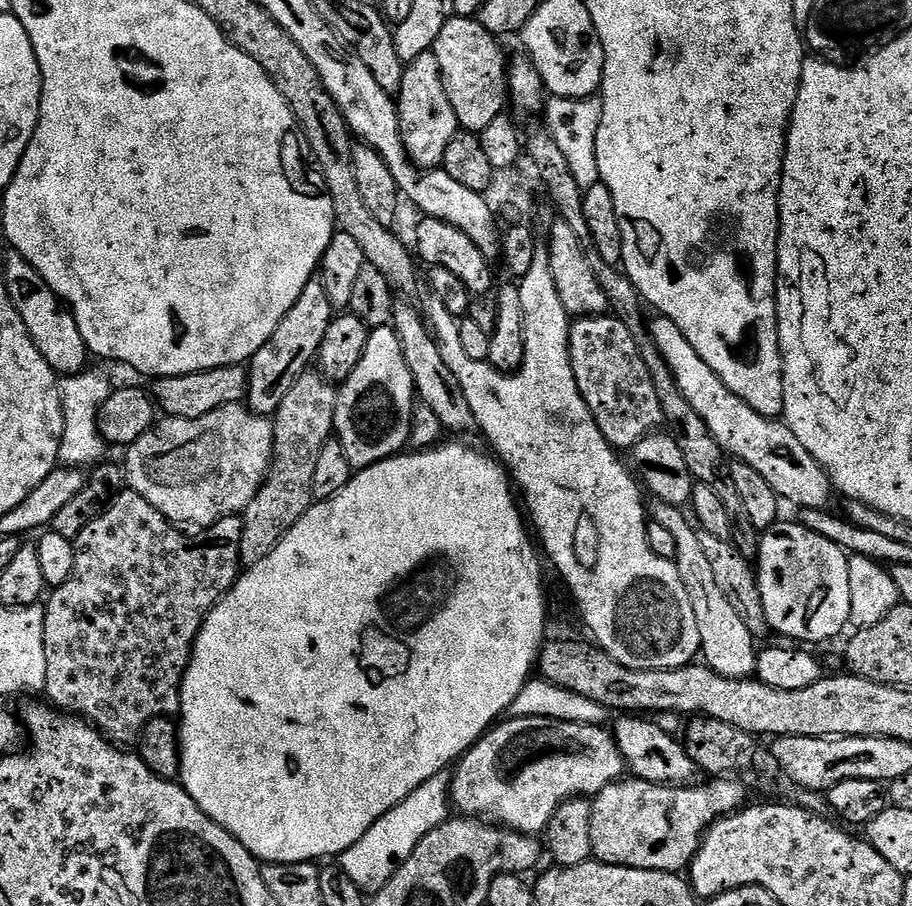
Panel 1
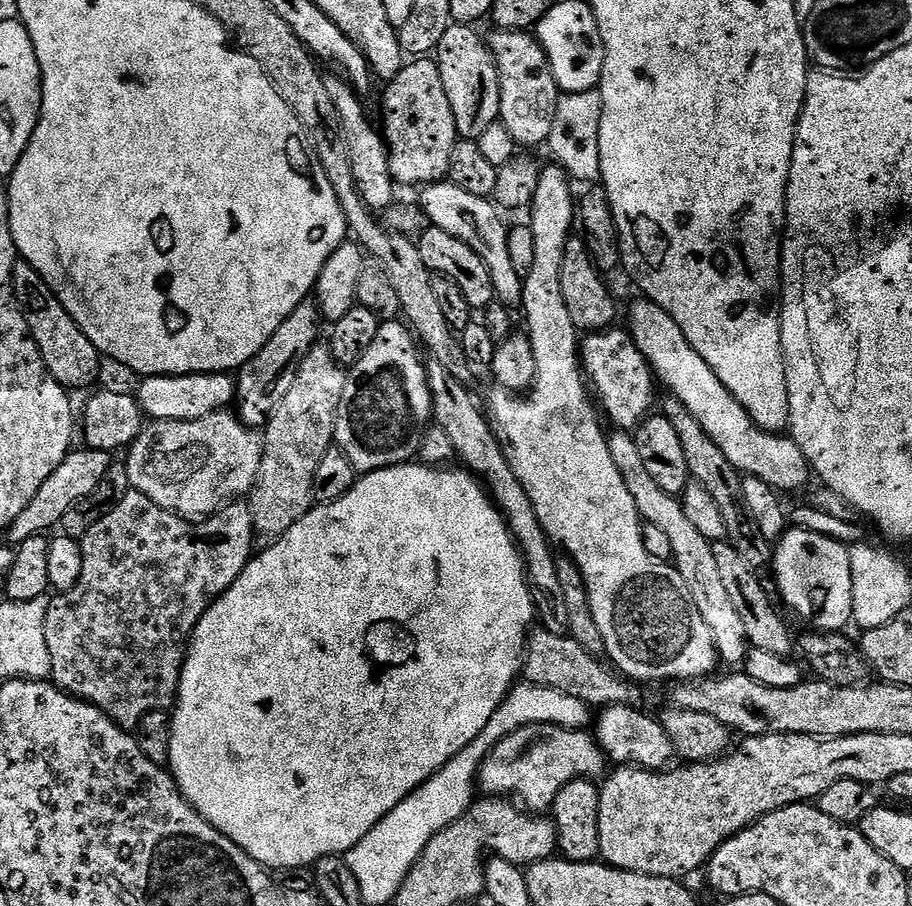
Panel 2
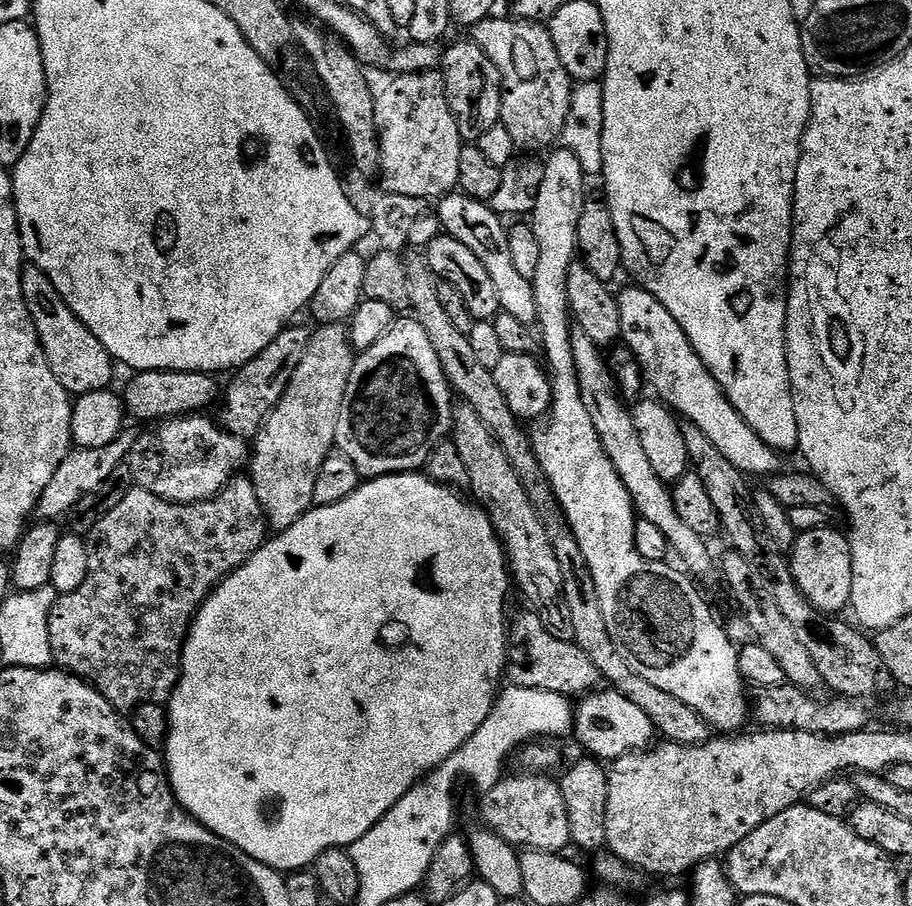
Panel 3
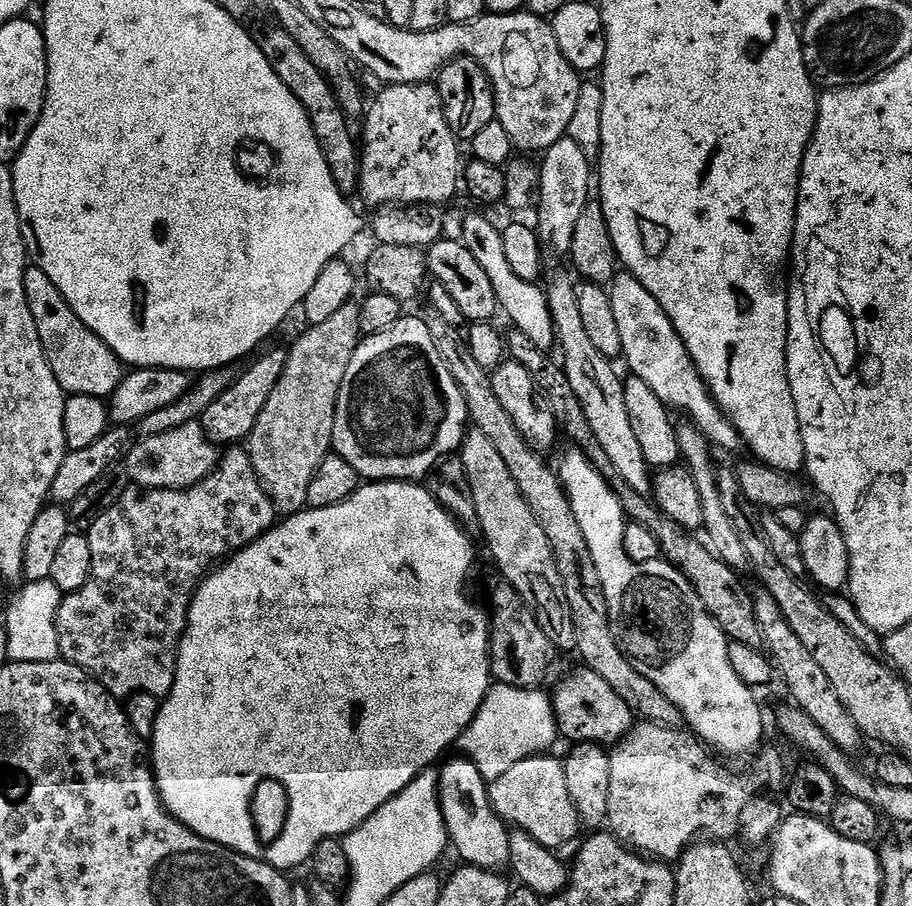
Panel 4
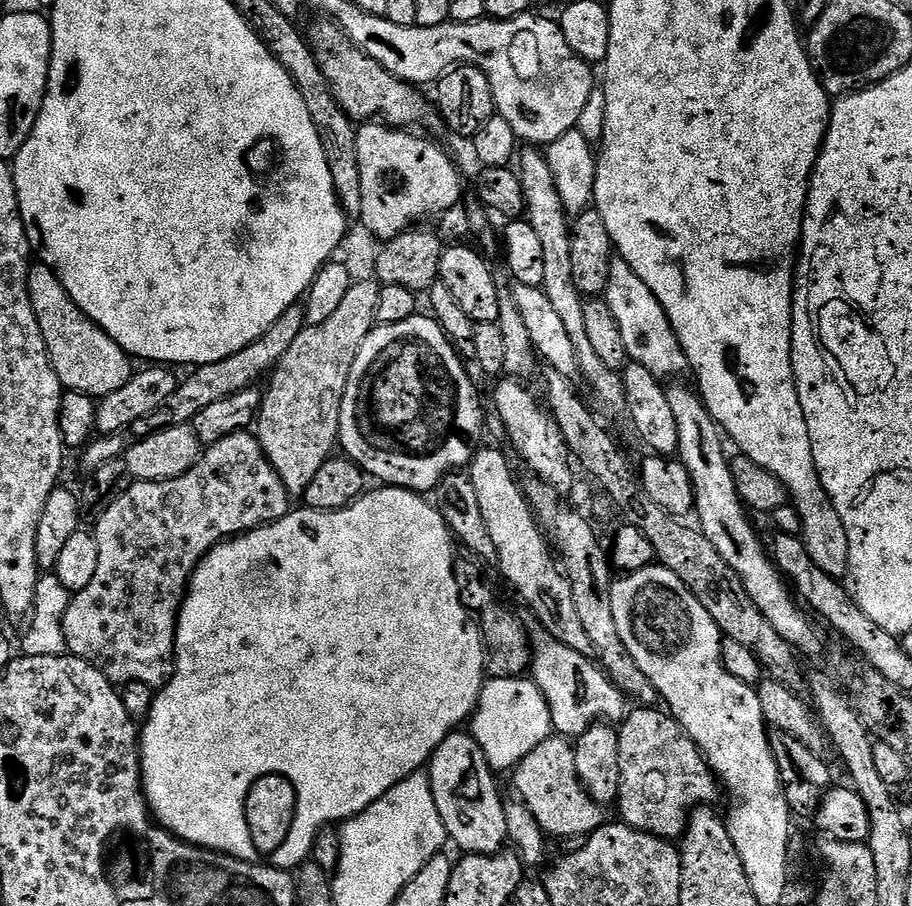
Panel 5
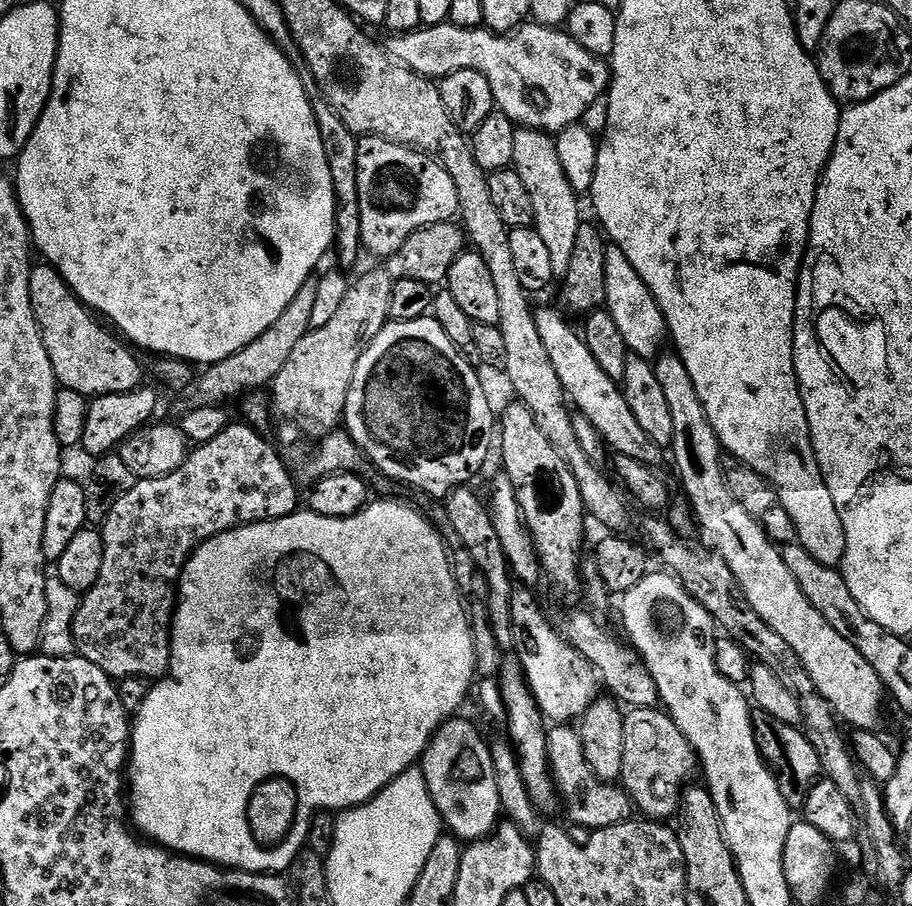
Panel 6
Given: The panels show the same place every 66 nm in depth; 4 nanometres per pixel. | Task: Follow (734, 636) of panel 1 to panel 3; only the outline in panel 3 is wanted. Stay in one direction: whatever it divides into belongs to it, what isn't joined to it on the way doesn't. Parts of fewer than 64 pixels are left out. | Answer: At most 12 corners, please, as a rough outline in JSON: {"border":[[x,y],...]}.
{"border":[[578,327],[586,414],[637,517],[666,534],[689,577],[717,575],[634,430],[605,353]]}

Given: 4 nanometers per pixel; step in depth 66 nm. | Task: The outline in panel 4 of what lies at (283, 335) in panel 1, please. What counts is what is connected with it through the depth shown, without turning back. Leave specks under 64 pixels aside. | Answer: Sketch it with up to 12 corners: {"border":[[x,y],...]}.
{"border":[[288,353],[251,361],[198,423],[217,446],[240,446],[270,402]]}

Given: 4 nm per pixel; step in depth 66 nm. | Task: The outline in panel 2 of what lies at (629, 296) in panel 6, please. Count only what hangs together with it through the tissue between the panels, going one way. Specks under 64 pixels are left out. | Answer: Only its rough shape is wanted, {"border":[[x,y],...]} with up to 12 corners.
{"border":[[647,298],[627,331],[726,462],[781,494],[810,469],[787,435],[764,432]]}

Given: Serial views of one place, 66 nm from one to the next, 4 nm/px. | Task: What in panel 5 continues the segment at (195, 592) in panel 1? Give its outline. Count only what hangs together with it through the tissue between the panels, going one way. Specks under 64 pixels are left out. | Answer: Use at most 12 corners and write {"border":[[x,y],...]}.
{"border":[[251,431],[95,521],[62,622],[114,685],[176,672],[188,583],[287,516]]}

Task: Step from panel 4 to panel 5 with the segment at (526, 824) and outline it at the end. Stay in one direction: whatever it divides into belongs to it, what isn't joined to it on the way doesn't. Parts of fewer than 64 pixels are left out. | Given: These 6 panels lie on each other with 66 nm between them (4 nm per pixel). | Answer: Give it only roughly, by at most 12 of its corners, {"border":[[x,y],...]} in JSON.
{"border":[[553,734],[511,773],[545,837],[587,838],[605,809]]}

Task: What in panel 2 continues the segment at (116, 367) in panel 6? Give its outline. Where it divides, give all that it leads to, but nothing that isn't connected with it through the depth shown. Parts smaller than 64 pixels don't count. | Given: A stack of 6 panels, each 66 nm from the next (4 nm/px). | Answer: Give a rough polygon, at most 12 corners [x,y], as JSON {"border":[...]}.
{"border":[[34,270],[12,285],[46,370],[91,389],[100,351]]}

